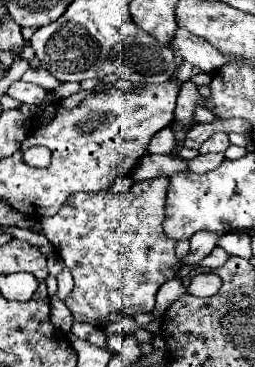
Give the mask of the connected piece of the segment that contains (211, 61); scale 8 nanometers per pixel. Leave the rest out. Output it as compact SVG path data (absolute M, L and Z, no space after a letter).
M177 28L175 36L171 38L171 48L177 50L187 62L191 62L193 66L205 70L205 72L213 72L217 68L221 68L223 64L227 64L231 58L223 56L223 52L219 52L217 48L213 48L207 40L187 32L185 28Z

